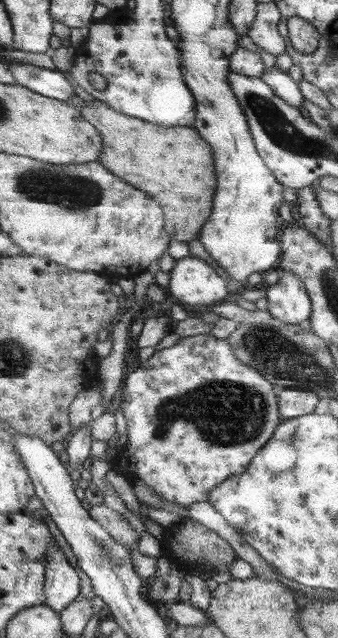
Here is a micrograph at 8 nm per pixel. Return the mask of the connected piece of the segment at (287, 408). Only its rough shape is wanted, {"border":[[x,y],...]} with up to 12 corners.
{"border":[[279,389],[279,411],[285,420],[315,412],[315,392]]}

